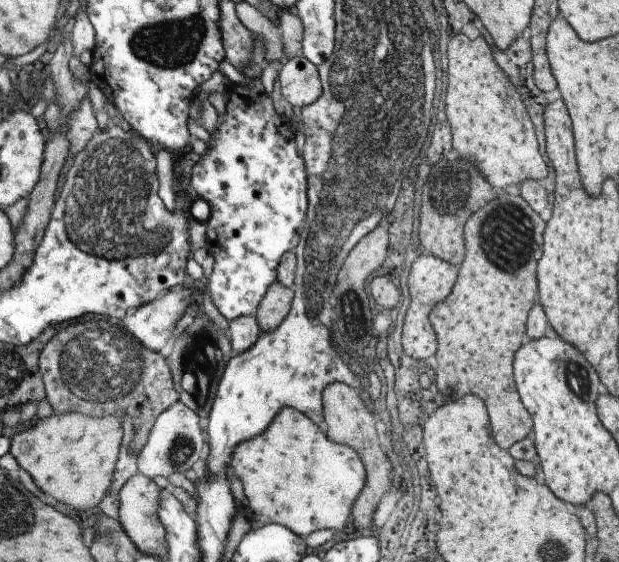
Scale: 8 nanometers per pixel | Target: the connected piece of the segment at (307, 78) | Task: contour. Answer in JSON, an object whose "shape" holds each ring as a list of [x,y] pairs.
{"shape":[[[302,56],[288,59],[279,69],[276,82],[282,98],[298,108],[314,102],[322,92],[317,68]]]}

